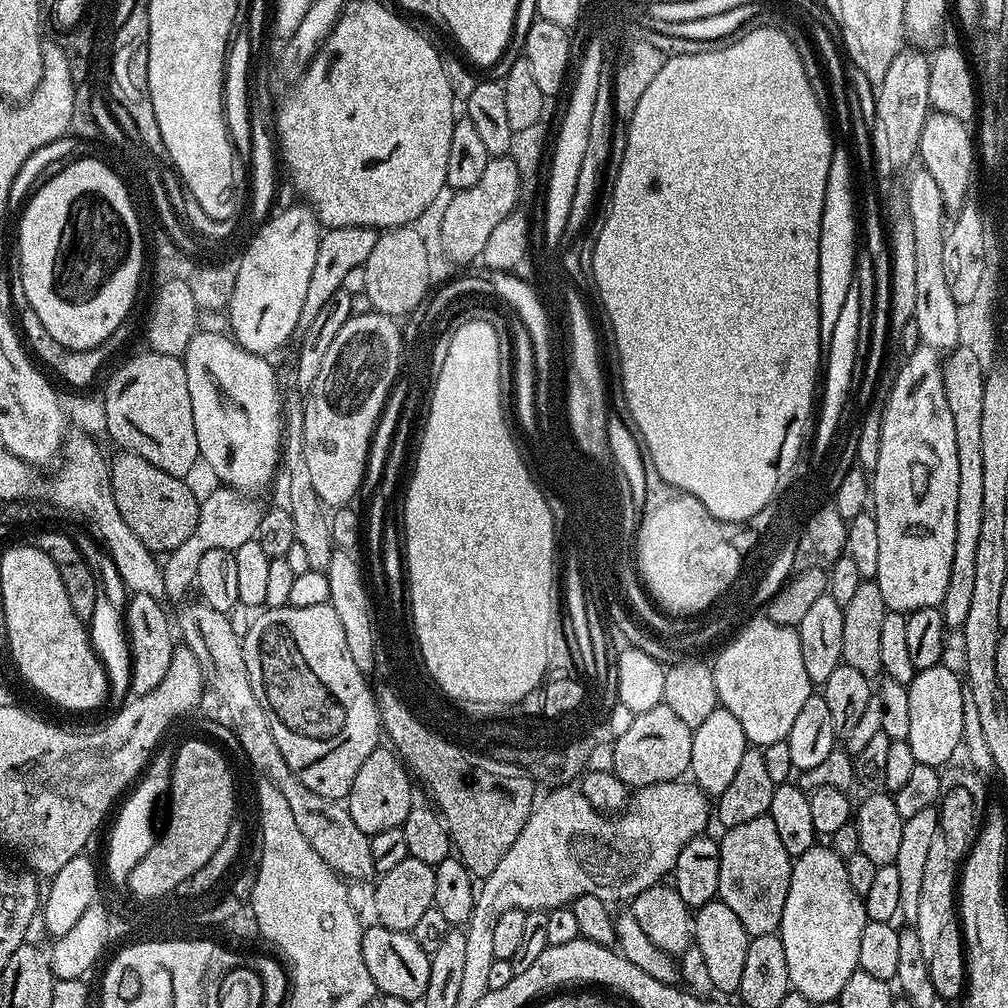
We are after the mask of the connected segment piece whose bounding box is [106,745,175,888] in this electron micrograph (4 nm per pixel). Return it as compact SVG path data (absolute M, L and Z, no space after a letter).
M163 745L153 753L149 765L129 796L123 801L124 806L121 808L112 828L108 840L108 852L106 854L106 870L111 882L120 886L127 887L130 873L138 862L149 853L150 847L156 837L154 830L154 808L156 802L164 795L169 793L172 782L172 764L175 760L175 751L173 747Z

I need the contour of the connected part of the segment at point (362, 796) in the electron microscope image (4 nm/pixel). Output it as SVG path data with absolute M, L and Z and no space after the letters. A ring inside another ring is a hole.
M381 746L375 748L362 762L358 775L354 777L354 786L350 786L346 797L346 807L350 818L371 838L382 830L394 830L406 822L406 814L414 807L412 800L413 777L403 760L391 747Z

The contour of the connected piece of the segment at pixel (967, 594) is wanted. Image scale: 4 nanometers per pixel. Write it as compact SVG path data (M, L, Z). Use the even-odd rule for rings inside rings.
M959 346L951 349L943 361L946 403L954 420L954 446L958 446L958 514L954 534L954 562L950 562L950 582L946 582L946 594L942 611L945 629L963 629L966 614L974 590L974 557L978 550L978 534L982 527L982 394L980 367L973 355Z

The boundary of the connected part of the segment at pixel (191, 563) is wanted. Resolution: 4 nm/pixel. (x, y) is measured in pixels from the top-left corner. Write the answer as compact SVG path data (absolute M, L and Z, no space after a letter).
M216 486L208 497L200 500L198 526L194 526L194 534L190 534L190 538L186 538L182 546L163 557L160 573L164 583L164 596L167 599L176 600L188 591L193 591L198 574L198 562L209 550L235 552L238 546L242 546L242 542L250 542L256 538L262 508L252 500L255 499L227 486Z

